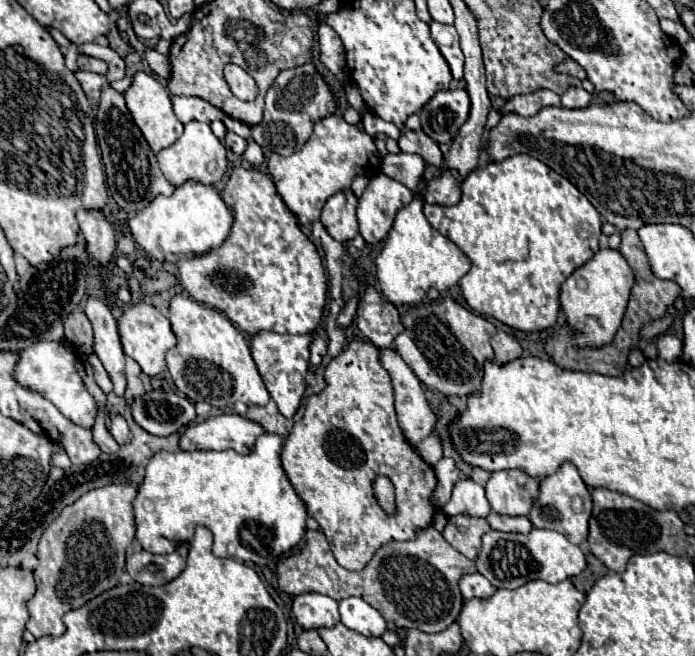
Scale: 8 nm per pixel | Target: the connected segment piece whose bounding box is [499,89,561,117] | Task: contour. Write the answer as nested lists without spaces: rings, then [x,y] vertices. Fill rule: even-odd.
[[[541,89],[541,91],[529,93],[529,95],[511,97],[499,111],[501,111],[501,113],[519,113],[519,115],[523,115],[523,117],[531,117],[531,115],[535,115],[543,105],[545,105],[545,107],[547,107],[547,105],[561,105],[561,99],[559,99],[557,93],[547,91],[547,89]]]

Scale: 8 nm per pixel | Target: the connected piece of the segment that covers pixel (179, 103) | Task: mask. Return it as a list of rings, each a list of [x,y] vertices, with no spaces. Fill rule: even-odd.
[[[173,95],[173,109],[175,115],[181,123],[189,123],[189,121],[203,121],[203,123],[211,123],[215,119],[223,119],[223,111],[215,109],[211,103],[207,103],[205,99],[199,97],[183,97],[183,95]]]

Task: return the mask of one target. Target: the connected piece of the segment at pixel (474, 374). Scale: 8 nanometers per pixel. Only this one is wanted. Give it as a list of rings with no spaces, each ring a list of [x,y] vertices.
[[[443,297],[411,307],[403,315],[403,327],[405,331],[395,337],[395,349],[423,383],[441,395],[471,395],[479,391],[483,363],[493,359],[489,339],[495,333],[495,325],[491,321],[467,311],[451,297]]]

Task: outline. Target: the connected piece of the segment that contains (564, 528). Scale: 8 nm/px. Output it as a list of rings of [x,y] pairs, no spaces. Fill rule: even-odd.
[[[563,463],[561,469],[555,475],[549,475],[539,485],[539,497],[533,503],[533,509],[529,513],[529,519],[533,527],[539,529],[553,529],[563,533],[571,543],[583,545],[587,541],[589,533],[589,517],[591,517],[591,493],[587,485],[583,483],[579,471],[571,463]]]

